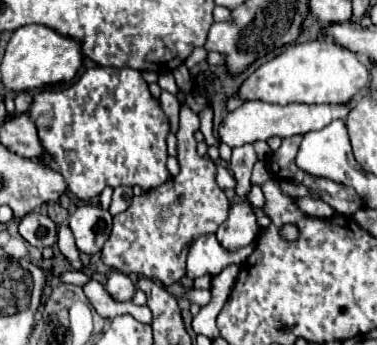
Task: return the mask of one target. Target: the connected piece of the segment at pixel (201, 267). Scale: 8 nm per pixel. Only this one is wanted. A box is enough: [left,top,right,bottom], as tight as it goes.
[187,235,255,279]

